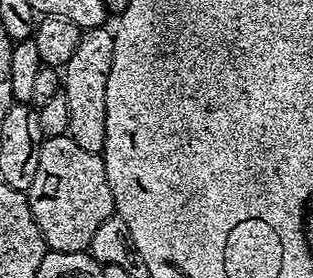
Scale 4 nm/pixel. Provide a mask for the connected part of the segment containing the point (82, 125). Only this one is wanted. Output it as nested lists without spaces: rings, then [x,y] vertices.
[[[109,27],[83,31],[76,54],[68,58],[64,69],[64,93],[68,104],[68,135],[84,150],[101,153],[108,134],[108,74],[114,57],[114,32]]]

